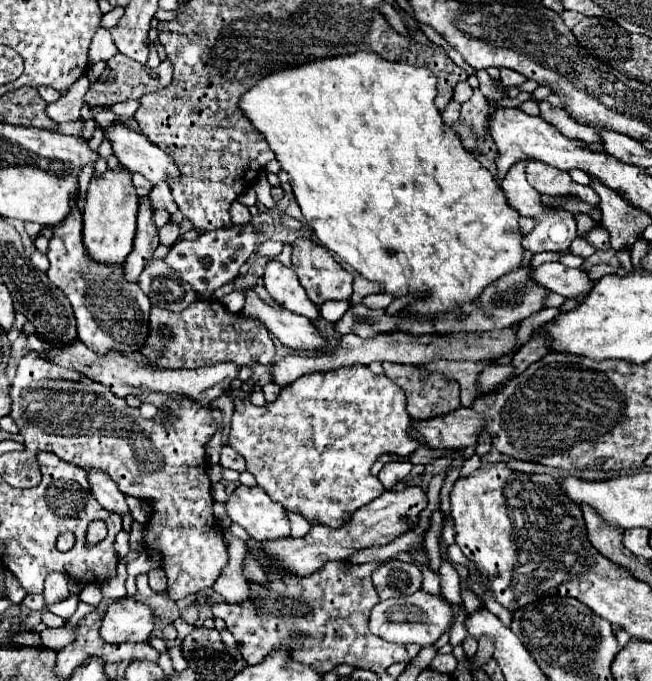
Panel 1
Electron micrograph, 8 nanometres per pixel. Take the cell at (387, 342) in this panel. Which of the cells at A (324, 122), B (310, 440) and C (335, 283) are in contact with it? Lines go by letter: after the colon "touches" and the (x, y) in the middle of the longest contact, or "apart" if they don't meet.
A: touches (416, 336)
B: touches (325, 371)
C: apart

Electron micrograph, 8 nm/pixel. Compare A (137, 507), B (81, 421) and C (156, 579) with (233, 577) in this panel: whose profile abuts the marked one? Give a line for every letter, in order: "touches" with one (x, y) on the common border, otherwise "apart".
A: apart
B: touches (227, 559)
C: apart

